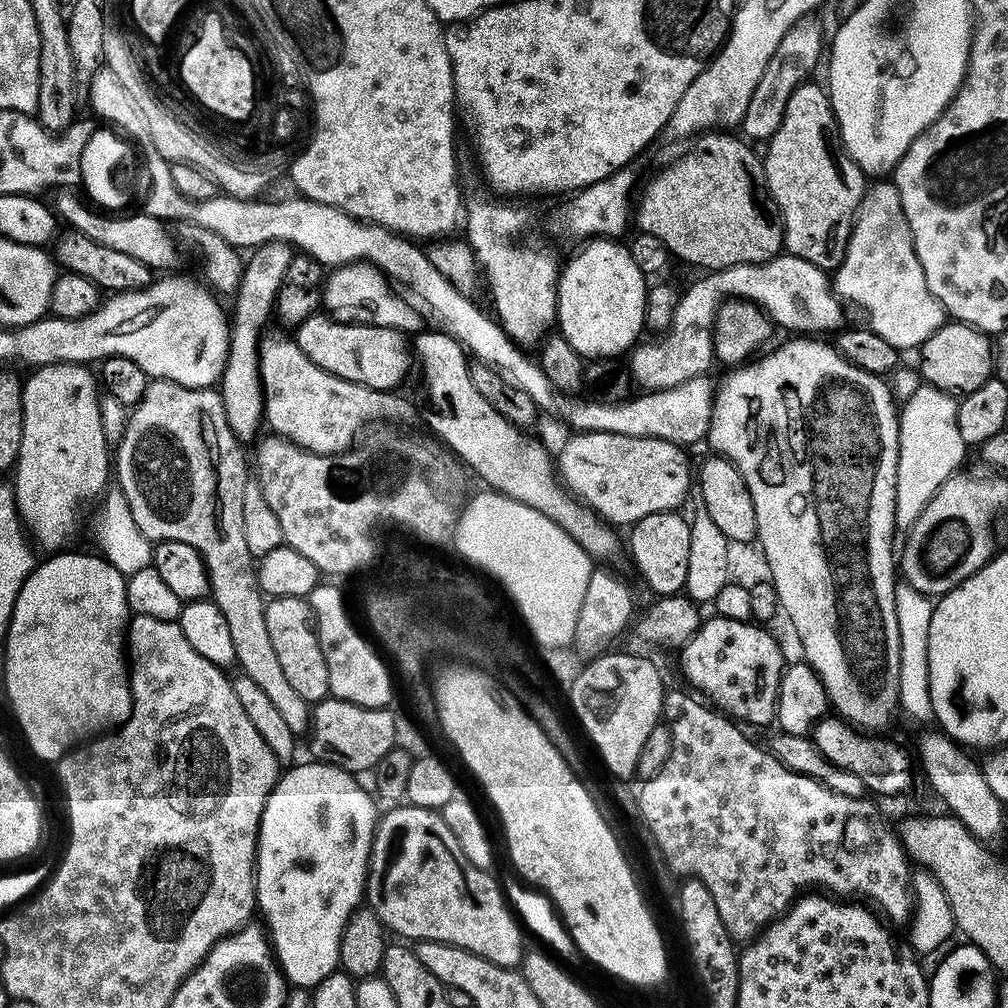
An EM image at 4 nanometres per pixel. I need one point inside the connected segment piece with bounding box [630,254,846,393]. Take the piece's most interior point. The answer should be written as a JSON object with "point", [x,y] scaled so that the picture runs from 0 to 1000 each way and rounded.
{"point":[788,291]}

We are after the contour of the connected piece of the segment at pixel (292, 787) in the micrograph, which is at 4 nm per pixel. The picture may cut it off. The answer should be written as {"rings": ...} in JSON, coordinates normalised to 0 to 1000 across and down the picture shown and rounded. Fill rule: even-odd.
{"rings":[[[309,756],[310,758],[298,758],[295,762],[290,762],[281,767],[275,774],[272,784],[266,790],[264,800],[260,804],[260,815],[258,816],[258,826],[254,836],[254,901],[262,908],[261,916],[264,918],[264,928],[270,938],[270,943],[274,949],[274,954],[282,965],[283,973],[287,977],[303,982],[313,981],[313,977],[331,963],[334,963],[337,954],[337,928],[347,911],[347,907],[358,900],[363,889],[363,878],[365,876],[365,852],[369,846],[369,832],[373,826],[375,816],[374,795],[370,787],[365,786],[356,778],[354,771],[347,766],[341,766],[337,762],[332,762],[330,758],[319,758]]]}

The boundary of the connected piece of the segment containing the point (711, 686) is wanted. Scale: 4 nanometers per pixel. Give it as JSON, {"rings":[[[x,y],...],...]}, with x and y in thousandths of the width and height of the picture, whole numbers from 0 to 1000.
{"rings":[[[713,609],[707,612],[695,618],[674,648],[680,673],[692,686],[699,687],[703,695],[710,694],[706,696],[715,707],[734,716],[743,714],[746,718],[765,719],[770,712],[774,671],[780,662],[773,637],[753,618],[725,615]]]}

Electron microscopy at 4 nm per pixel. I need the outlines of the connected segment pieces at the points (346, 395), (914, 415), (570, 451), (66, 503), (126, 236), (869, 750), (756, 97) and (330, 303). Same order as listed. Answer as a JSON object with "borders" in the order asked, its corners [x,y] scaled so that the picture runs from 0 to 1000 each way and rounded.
{"borders":[[[[281,328],[262,331],[257,340],[258,359],[258,379],[262,392],[262,417],[265,424],[275,433],[281,433],[283,437],[291,437],[298,444],[303,444],[305,448],[314,448],[317,452],[331,452],[348,443],[351,436],[349,432],[357,425],[360,417],[405,417],[409,413],[409,405],[400,397],[393,393],[392,388],[373,389],[369,385],[364,385],[358,381],[352,381],[346,377],[335,375],[319,363],[308,359],[304,351],[294,342],[293,336],[286,337]]],[[[922,381],[910,382],[893,410],[891,470],[888,471],[888,520],[900,526],[914,512],[923,494],[955,460],[960,441],[950,428],[949,396]]],[[[576,429],[574,431],[567,431],[567,434],[561,438],[556,444],[556,452],[554,448],[554,471],[561,484],[575,497],[581,504],[587,505],[592,512],[597,516],[603,517],[608,522],[626,522],[631,520],[637,514],[641,514],[641,510],[653,510],[654,508],[665,508],[674,505],[675,499],[683,492],[683,483],[688,483],[688,468],[683,465],[683,452],[676,441],[658,437],[657,435],[641,435],[640,433],[622,433],[621,431],[605,431],[604,429]]],[[[44,361],[31,372],[29,377],[23,378],[22,438],[14,465],[16,477],[11,477],[10,483],[16,492],[16,508],[27,531],[37,545],[45,544],[45,549],[52,550],[70,541],[67,539],[79,524],[79,507],[83,500],[89,499],[94,492],[102,493],[108,483],[109,434],[102,427],[97,377],[90,364],[82,361]]],[[[71,188],[61,189],[59,193],[57,193],[60,195],[57,196],[56,202],[54,201],[54,209],[57,215],[59,215],[63,221],[64,218],[64,220],[67,221],[64,223],[66,223],[70,229],[85,232],[85,236],[89,236],[101,244],[106,244],[108,248],[117,248],[121,252],[129,252],[129,256],[137,256],[137,260],[145,260],[145,264],[152,268],[158,268],[158,266],[167,266],[163,268],[174,267],[171,265],[175,262],[175,246],[177,247],[177,242],[172,235],[171,239],[170,236],[163,231],[163,226],[165,226],[164,219],[156,218],[155,215],[146,212],[138,212],[139,214],[119,214],[114,218],[114,216],[111,215],[114,213],[104,212],[102,209],[88,204],[82,197],[79,199],[73,191],[74,189]]],[[[828,708],[811,714],[804,723],[804,733],[823,756],[851,768],[862,787],[889,790],[892,786],[901,786],[905,782],[905,754],[901,751],[900,744],[885,734],[873,734],[877,732],[869,728],[858,728]]],[[[805,13],[794,18],[780,32],[774,40],[774,44],[768,50],[768,54],[762,60],[762,63],[756,71],[756,77],[752,79],[752,83],[746,91],[746,97],[744,97],[740,113],[734,124],[735,132],[741,138],[748,141],[751,141],[750,139],[758,141],[766,137],[779,115],[780,103],[784,99],[784,93],[788,91],[792,84],[799,82],[805,76],[803,74],[807,71],[813,60],[814,63],[819,48],[819,36],[817,40],[817,28],[812,21],[812,17],[811,13]]],[[[360,260],[339,262],[324,271],[319,306],[329,316],[340,321],[370,321],[376,325],[392,325],[402,331],[416,330],[419,325],[417,311],[401,299],[400,293],[390,285],[385,275],[376,266]]]]}

